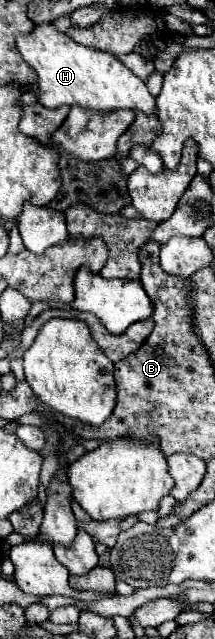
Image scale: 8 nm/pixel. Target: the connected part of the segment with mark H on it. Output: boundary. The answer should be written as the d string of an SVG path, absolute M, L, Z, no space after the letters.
M36 25L32 33L18 35L16 47L24 61L38 73L38 101L44 107L56 109L60 105L80 105L96 111L136 109L144 113L152 113L156 109L156 101L148 93L146 83L138 79L126 65L122 65L112 53L80 45L68 35L56 31L54 25Z

